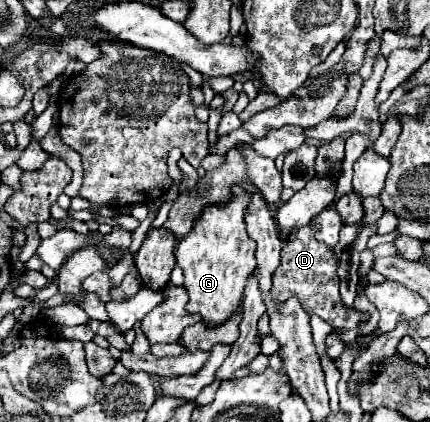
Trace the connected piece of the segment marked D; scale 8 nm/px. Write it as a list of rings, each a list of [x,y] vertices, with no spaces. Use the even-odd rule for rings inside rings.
[[[313,226],[297,228],[293,230],[293,234],[287,238],[287,244],[283,246],[281,266],[277,268],[277,274],[273,276],[273,292],[281,300],[289,298],[291,294],[297,294],[297,298],[301,300],[301,306],[307,312],[321,316],[333,328],[351,330],[361,320],[367,320],[369,314],[349,310],[343,306],[341,296],[339,296],[339,276],[335,270],[335,262],[337,258],[333,256],[333,250],[313,238]]]

